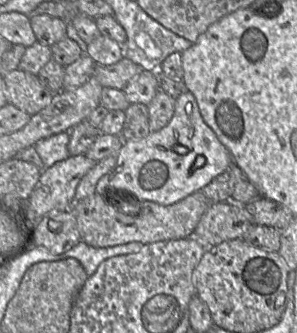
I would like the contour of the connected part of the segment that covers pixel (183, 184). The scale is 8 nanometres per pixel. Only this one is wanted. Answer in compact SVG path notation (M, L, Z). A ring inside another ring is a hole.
M187 90L176 99L174 115L165 127L145 138L124 141L116 166L100 178L96 192L109 202L119 199L120 206L121 201L124 205L137 201L172 205L200 191L232 163L230 151L206 124L194 95Z

